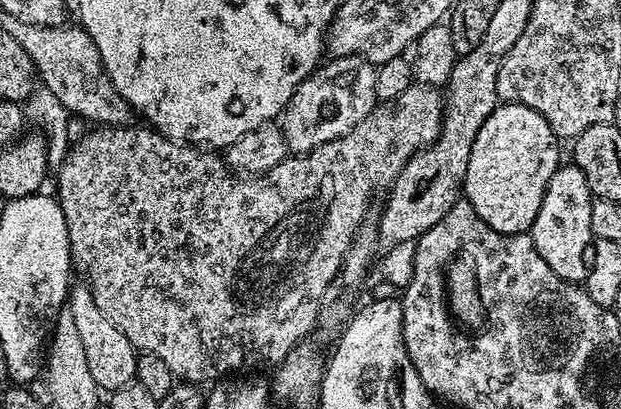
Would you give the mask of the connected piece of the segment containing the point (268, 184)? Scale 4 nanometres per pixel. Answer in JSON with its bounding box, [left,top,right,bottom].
[56,84,444,383]

